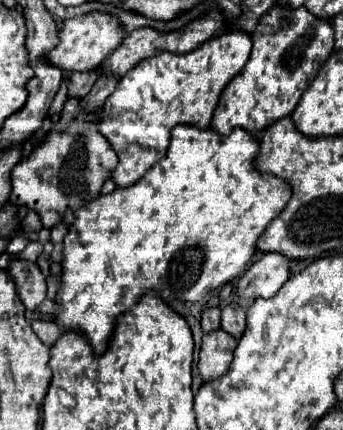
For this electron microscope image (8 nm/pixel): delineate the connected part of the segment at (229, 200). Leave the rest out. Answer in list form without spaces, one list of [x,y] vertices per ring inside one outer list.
[[[179,124],[173,128],[171,132],[171,144],[169,150],[165,154],[165,158],[161,158],[139,182],[127,186],[127,188],[117,188],[111,194],[99,196],[95,200],[91,200],[85,208],[77,210],[77,220],[71,224],[69,234],[65,236],[65,248],[63,248],[63,278],[61,278],[61,288],[57,294],[57,302],[59,302],[59,310],[57,310],[57,322],[61,322],[67,330],[81,330],[85,332],[85,336],[89,338],[89,344],[95,348],[95,352],[103,352],[107,346],[107,340],[113,332],[113,324],[115,318],[123,312],[127,312],[141,296],[145,294],[145,290],[157,290],[157,294],[163,300],[185,300],[185,302],[201,302],[207,298],[209,292],[221,288],[225,282],[239,278],[247,266],[253,262],[255,254],[257,254],[257,238],[265,232],[267,224],[277,218],[285,204],[289,202],[289,196],[293,192],[289,192],[289,184],[285,184],[285,180],[277,180],[277,176],[269,176],[263,172],[257,172],[257,168],[253,168],[253,160],[257,158],[257,138],[249,136],[249,132],[243,132],[243,128],[233,128],[231,134],[221,136],[219,132],[215,132],[213,128],[205,128],[199,130],[191,124]]]

